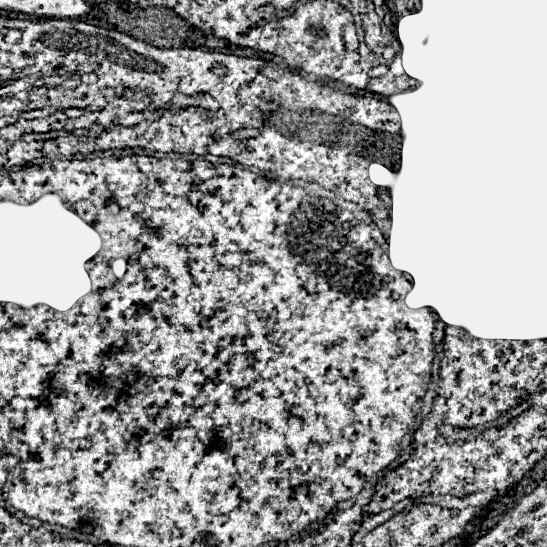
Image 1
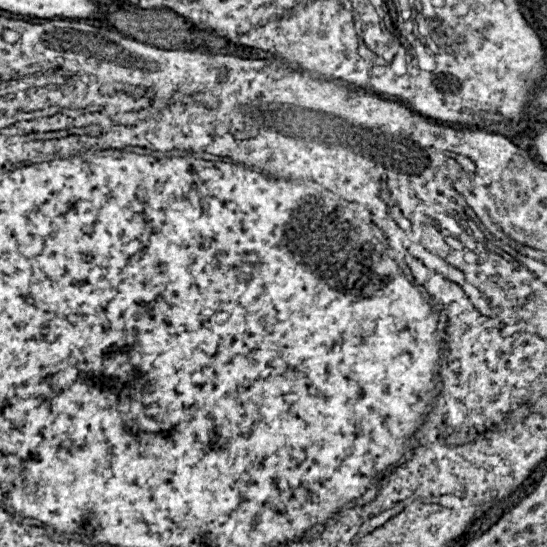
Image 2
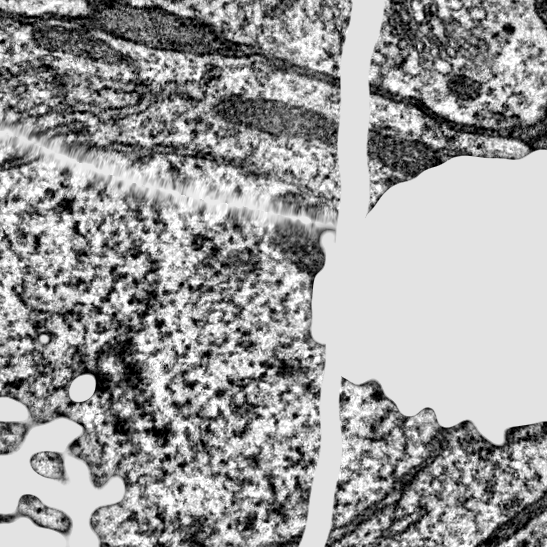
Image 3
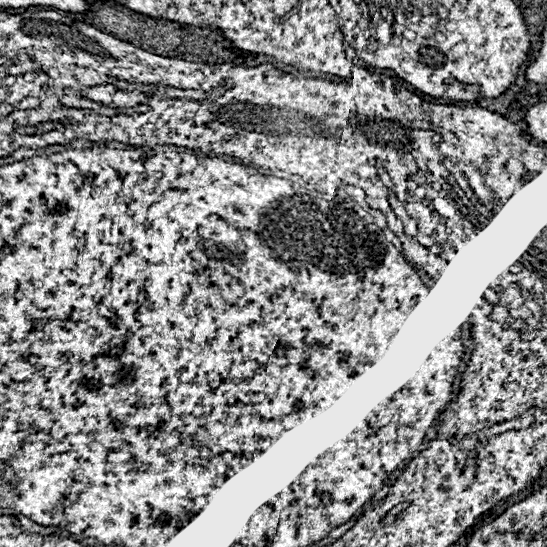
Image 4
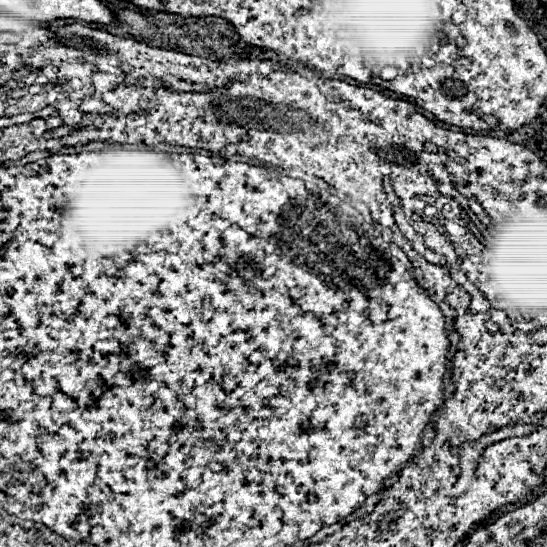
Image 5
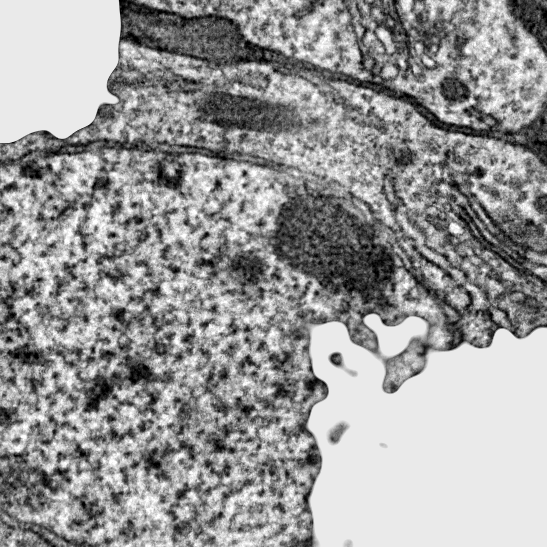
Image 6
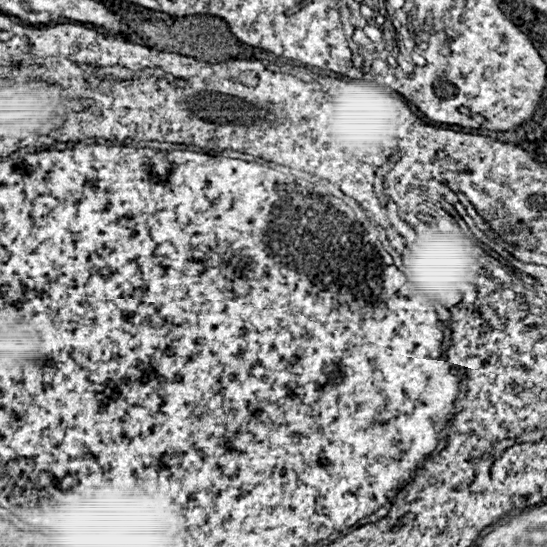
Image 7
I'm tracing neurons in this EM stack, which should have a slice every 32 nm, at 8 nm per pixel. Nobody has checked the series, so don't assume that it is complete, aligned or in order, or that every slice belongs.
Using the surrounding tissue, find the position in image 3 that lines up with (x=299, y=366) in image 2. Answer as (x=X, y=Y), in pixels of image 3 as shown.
(x=297, y=366)

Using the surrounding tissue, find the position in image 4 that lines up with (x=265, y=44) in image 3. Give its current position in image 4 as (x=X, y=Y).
(x=274, y=52)

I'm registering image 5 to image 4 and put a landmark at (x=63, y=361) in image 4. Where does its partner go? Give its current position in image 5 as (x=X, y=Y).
(x=73, y=358)

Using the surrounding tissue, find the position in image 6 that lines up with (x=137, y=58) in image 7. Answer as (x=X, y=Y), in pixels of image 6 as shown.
(x=147, y=60)

